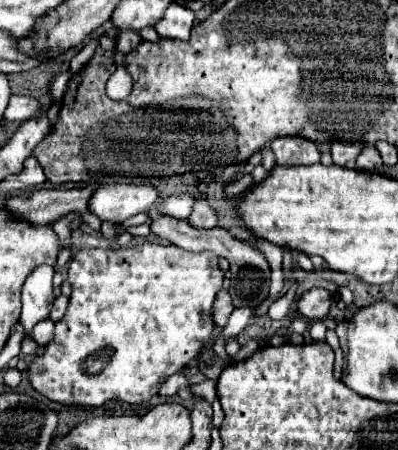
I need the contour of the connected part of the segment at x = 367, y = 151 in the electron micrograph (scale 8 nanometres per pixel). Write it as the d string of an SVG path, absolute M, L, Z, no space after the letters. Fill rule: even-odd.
M366 145L362 149L362 153L358 155L356 159L356 169L362 169L362 171L374 171L382 167L382 157L378 153L378 149L374 145Z

